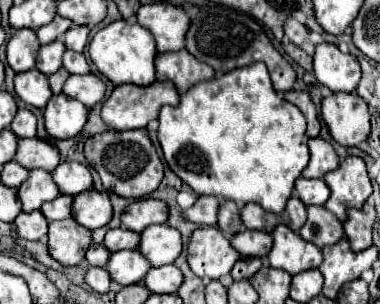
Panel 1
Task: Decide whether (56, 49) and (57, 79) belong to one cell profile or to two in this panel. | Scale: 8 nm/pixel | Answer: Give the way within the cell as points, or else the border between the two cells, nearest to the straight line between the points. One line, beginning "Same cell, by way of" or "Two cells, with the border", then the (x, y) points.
Two cells, with the border (48, 77), (54, 74), (54, 72), (57, 72), (61, 67), (63, 67)

